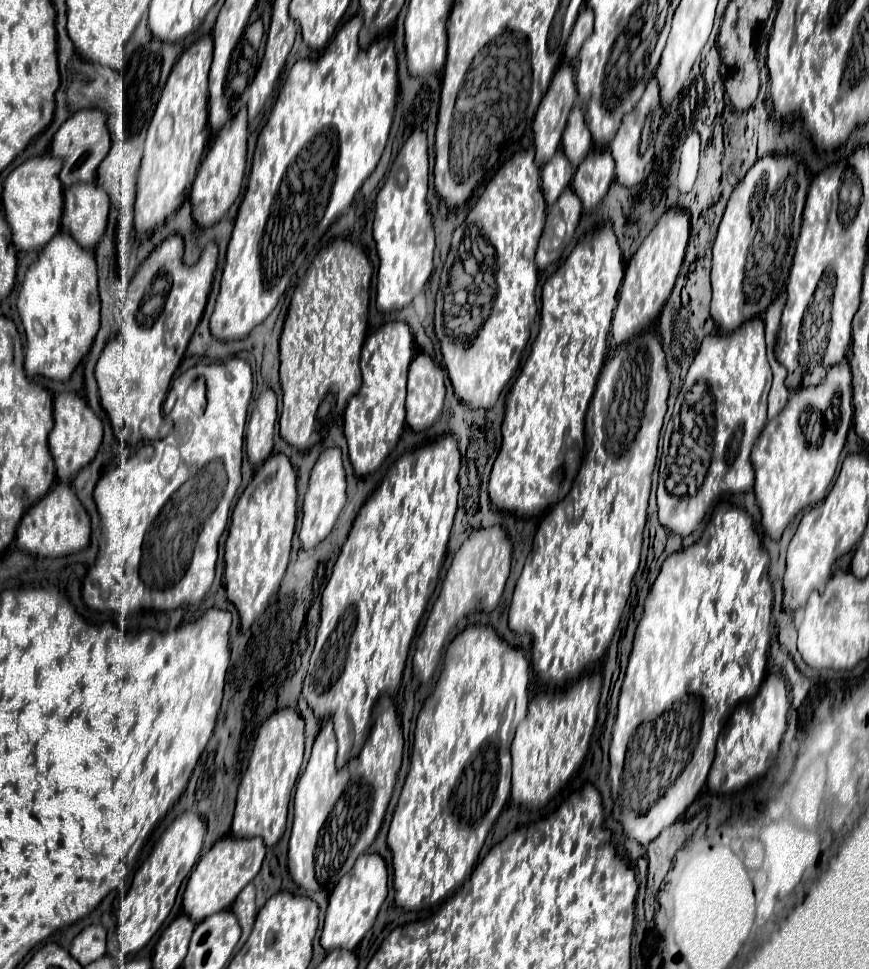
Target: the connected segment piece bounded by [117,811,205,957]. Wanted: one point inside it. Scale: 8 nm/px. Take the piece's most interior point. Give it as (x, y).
(154, 888)

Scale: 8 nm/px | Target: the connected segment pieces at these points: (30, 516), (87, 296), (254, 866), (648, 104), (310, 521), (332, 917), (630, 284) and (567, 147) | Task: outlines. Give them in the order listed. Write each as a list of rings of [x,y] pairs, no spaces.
[[[57,483],[53,489],[49,489],[47,495],[43,495],[35,505],[27,509],[17,527],[15,537],[15,543],[21,551],[51,559],[83,551],[89,547],[89,541],[91,541],[89,515],[81,505],[81,501],[77,499],[75,491],[65,483]]]
[[[59,231],[27,269],[17,307],[27,335],[25,375],[41,375],[59,383],[69,381],[99,329],[101,303],[95,255],[79,247],[67,231]]]
[[[223,837],[219,843],[215,843],[197,863],[193,869],[185,893],[183,893],[183,911],[193,921],[203,921],[209,915],[229,909],[239,891],[259,873],[261,863],[265,857],[265,845],[263,839],[235,839],[235,837]]]
[[[651,79],[647,93],[643,93],[643,97],[635,105],[633,113],[623,121],[617,135],[609,143],[609,151],[617,163],[615,179],[617,179],[617,183],[621,183],[625,187],[631,187],[631,185],[641,182],[647,165],[653,161],[651,153],[647,153],[647,150],[640,153],[639,146],[645,117],[651,111],[655,111],[657,103],[659,103],[659,87],[657,87],[657,81]]]
[[[337,447],[325,449],[311,471],[309,489],[303,499],[303,525],[299,531],[299,539],[301,539],[305,551],[319,545],[331,533],[331,529],[347,501],[345,489],[347,489],[347,483],[345,483],[345,469],[343,469],[343,461],[341,461],[341,449],[337,449]]]
[[[377,853],[361,855],[355,867],[337,883],[329,897],[329,907],[325,913],[325,925],[321,933],[321,947],[325,951],[331,949],[355,951],[365,933],[375,925],[377,913],[385,897],[387,897],[387,869],[383,857]]]
[[[669,209],[653,227],[653,231],[645,237],[637,253],[631,257],[625,269],[623,285],[619,289],[619,303],[611,322],[611,349],[616,350],[627,343],[631,337],[635,337],[639,331],[645,331],[657,319],[659,311],[663,309],[663,303],[669,299],[673,285],[677,281],[685,257],[687,239],[689,239],[689,215],[677,209]]]
[[[575,105],[575,107],[571,109],[567,127],[565,127],[565,131],[563,131],[561,147],[563,147],[563,153],[567,155],[567,159],[569,159],[575,167],[587,157],[587,153],[589,153],[591,147],[593,147],[591,131],[589,131],[589,127],[587,127],[585,113],[583,113],[583,109],[581,109],[579,105]]]

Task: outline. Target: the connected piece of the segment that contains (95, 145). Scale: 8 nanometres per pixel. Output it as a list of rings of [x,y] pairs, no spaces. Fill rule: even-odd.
[[[81,109],[75,115],[71,115],[61,129],[55,133],[51,143],[51,155],[63,159],[63,169],[59,173],[59,179],[63,187],[71,187],[75,183],[93,183],[99,163],[109,153],[111,139],[107,129],[107,117],[97,109]]]

